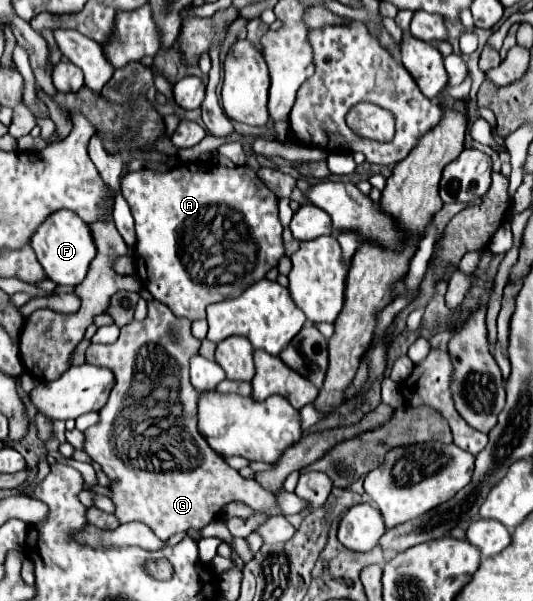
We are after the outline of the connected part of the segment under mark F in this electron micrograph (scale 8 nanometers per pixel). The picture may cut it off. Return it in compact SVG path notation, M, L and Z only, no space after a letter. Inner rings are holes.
M61 209L61 211L51 213L51 217L47 217L41 223L41 227L35 231L35 235L31 237L31 247L35 249L37 259L39 259L41 267L45 269L45 275L53 283L73 285L73 287L85 279L87 267L95 259L95 253L97 253L89 225L69 209Z

